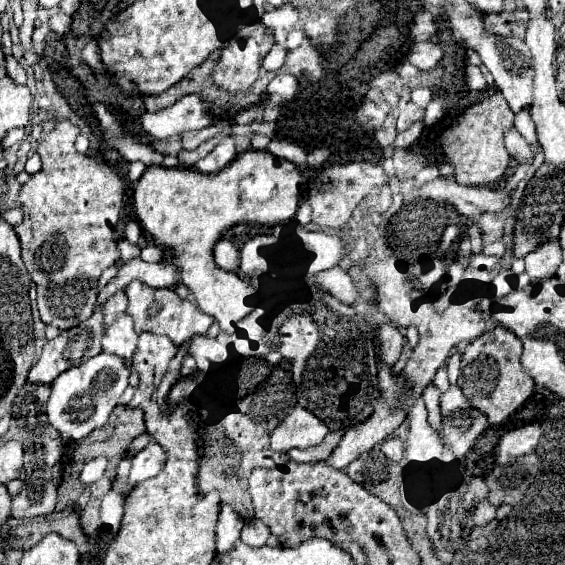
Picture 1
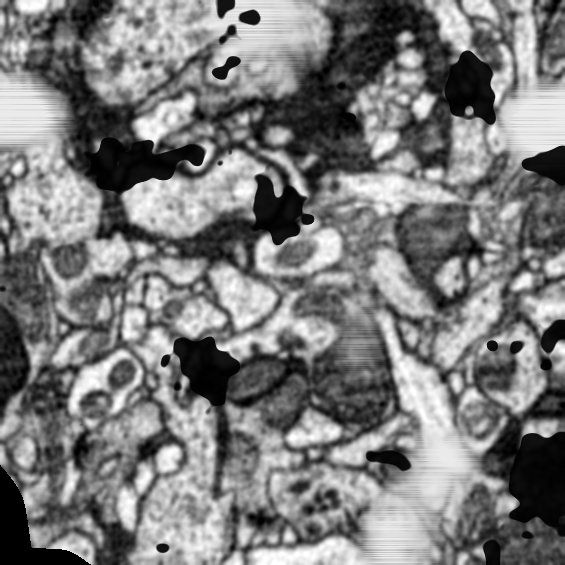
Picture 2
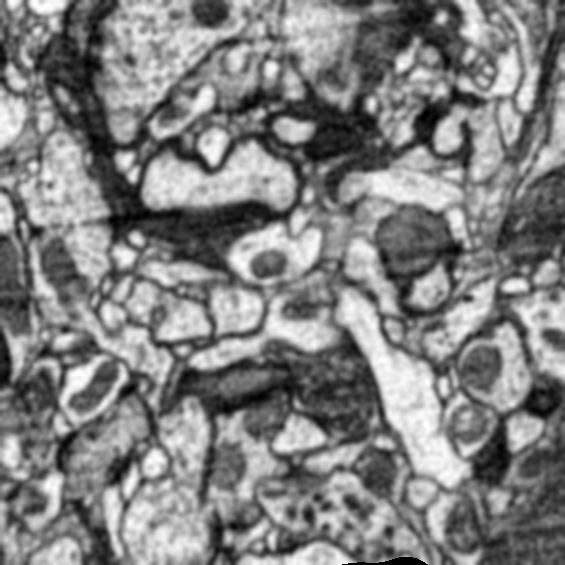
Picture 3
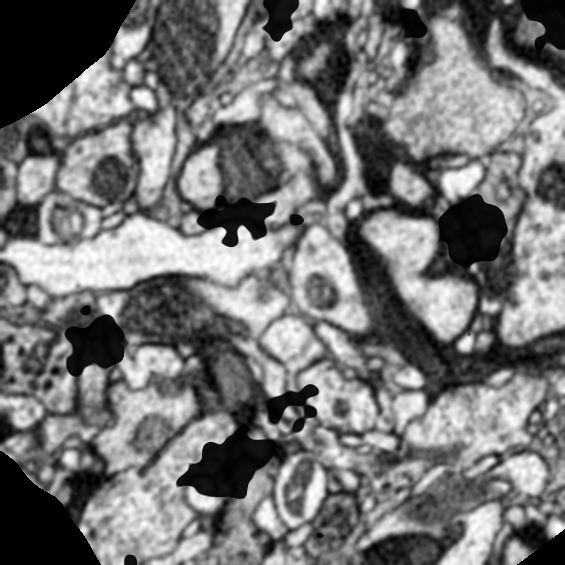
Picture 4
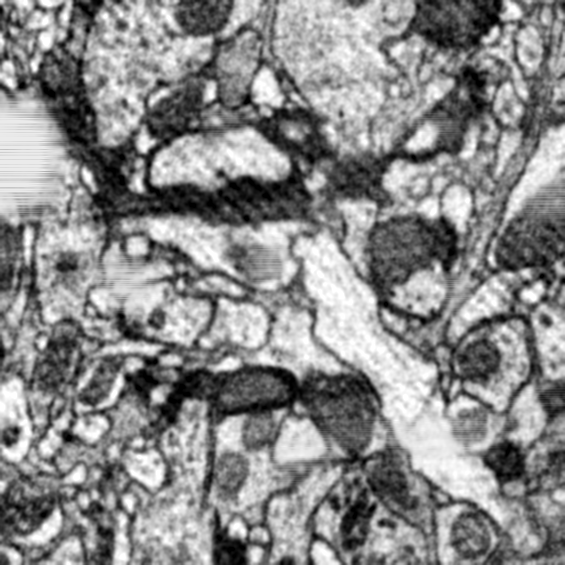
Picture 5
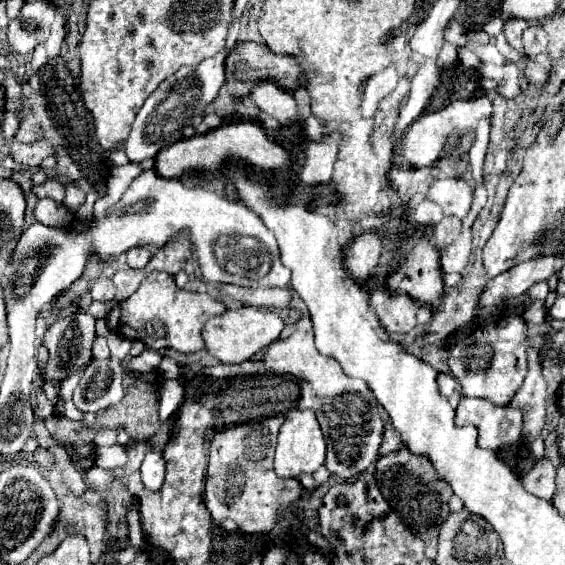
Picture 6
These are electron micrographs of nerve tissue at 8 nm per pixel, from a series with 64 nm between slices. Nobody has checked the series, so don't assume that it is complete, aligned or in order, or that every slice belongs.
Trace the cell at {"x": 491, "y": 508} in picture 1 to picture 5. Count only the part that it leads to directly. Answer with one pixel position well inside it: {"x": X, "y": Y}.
{"x": 518, "y": 487}

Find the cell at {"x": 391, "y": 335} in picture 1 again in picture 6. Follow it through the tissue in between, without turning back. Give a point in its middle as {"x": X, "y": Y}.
{"x": 397, "y": 313}

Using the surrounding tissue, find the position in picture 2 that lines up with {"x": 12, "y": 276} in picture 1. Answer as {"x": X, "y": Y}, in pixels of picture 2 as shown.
{"x": 28, "y": 273}

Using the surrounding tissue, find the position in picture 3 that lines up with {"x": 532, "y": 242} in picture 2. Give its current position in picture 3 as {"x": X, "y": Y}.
{"x": 516, "y": 245}

